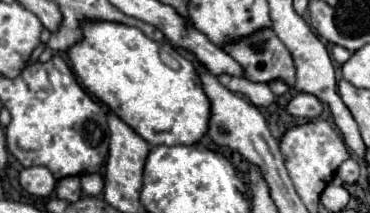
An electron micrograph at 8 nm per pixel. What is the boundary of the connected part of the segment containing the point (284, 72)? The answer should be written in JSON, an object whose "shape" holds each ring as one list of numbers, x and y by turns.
{"shape":[[261,28,257,32,253,32,251,36,243,36,235,42,227,42,223,46,223,50,241,64,243,68,243,76,251,82,271,82,271,80,283,80,287,86,295,84,295,66,293,66,293,58,289,54,289,50,285,48,285,44,277,38,277,34,273,32,273,28]]}

